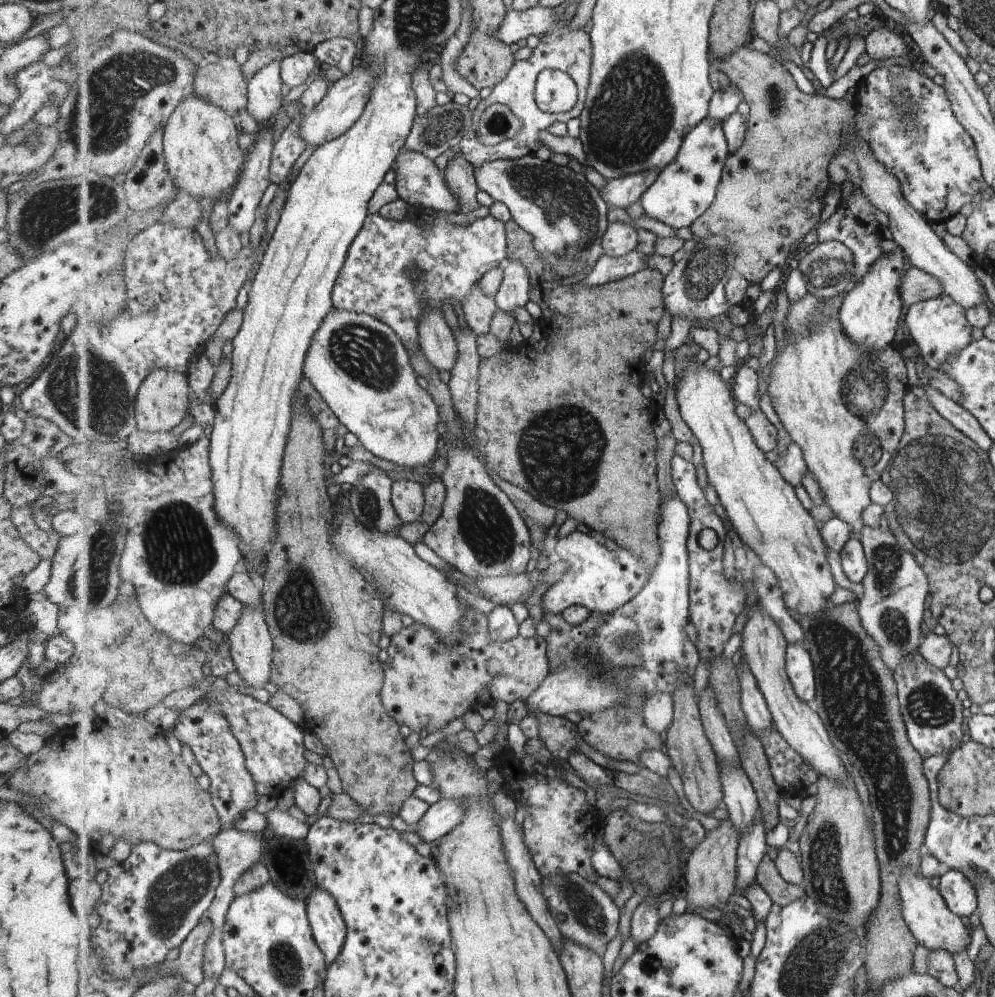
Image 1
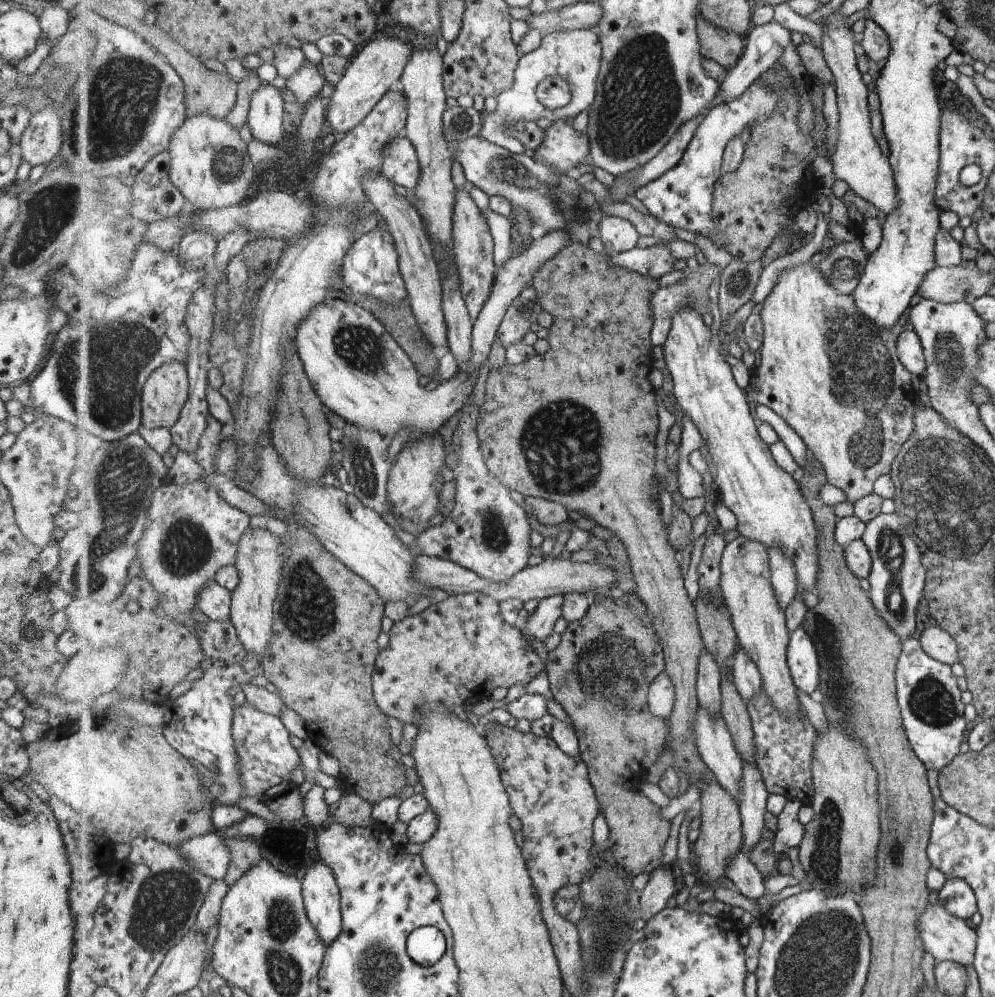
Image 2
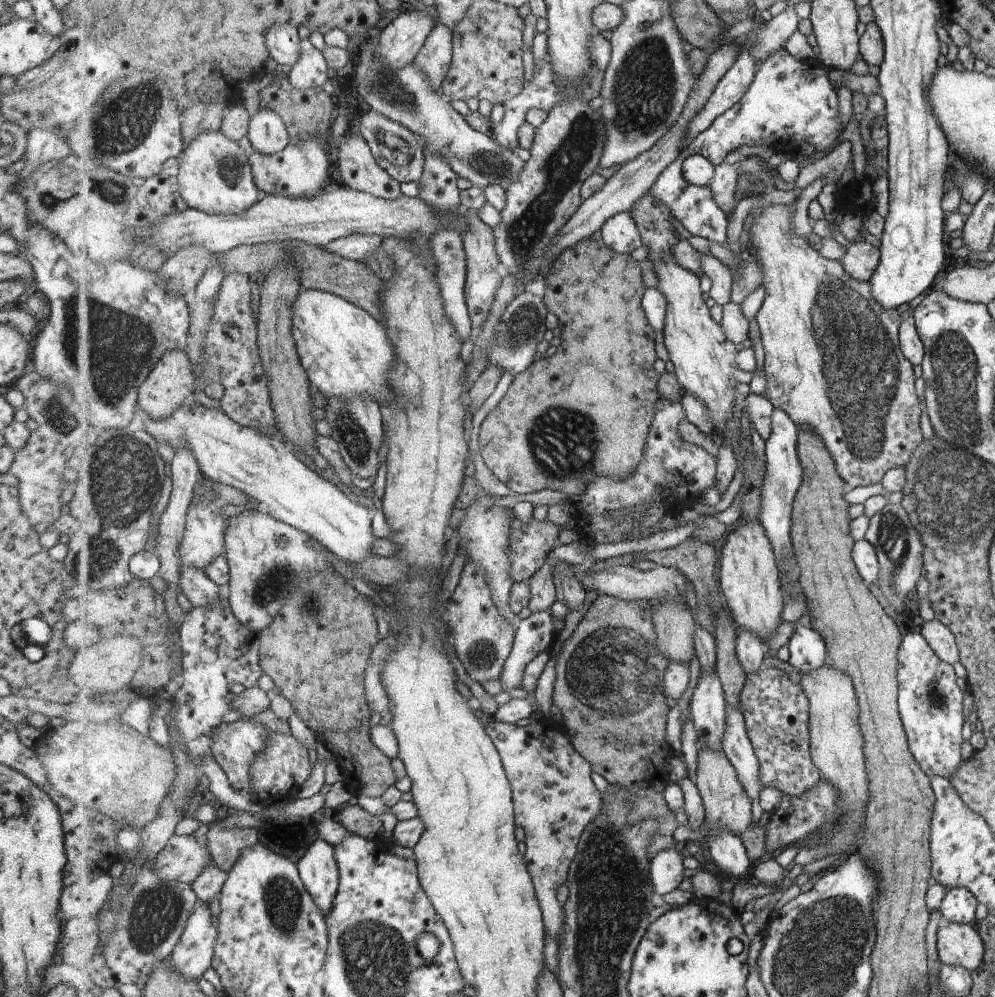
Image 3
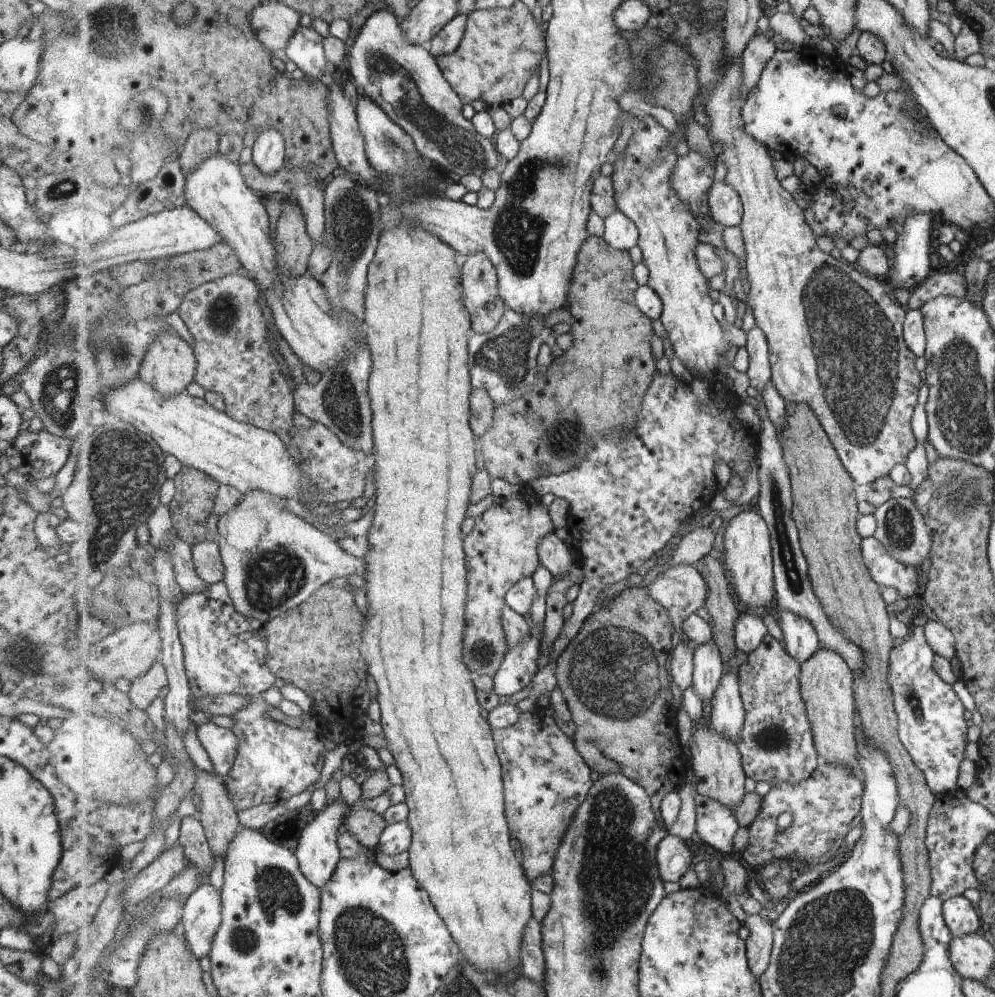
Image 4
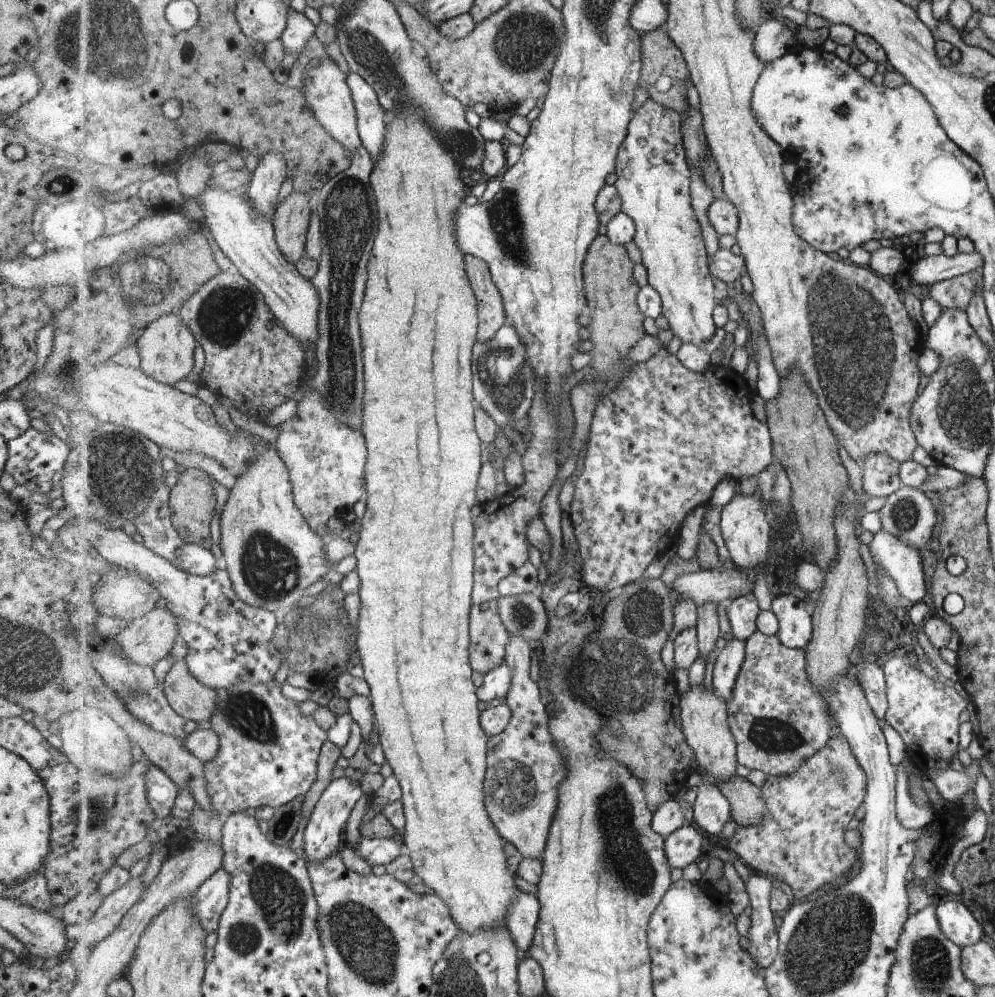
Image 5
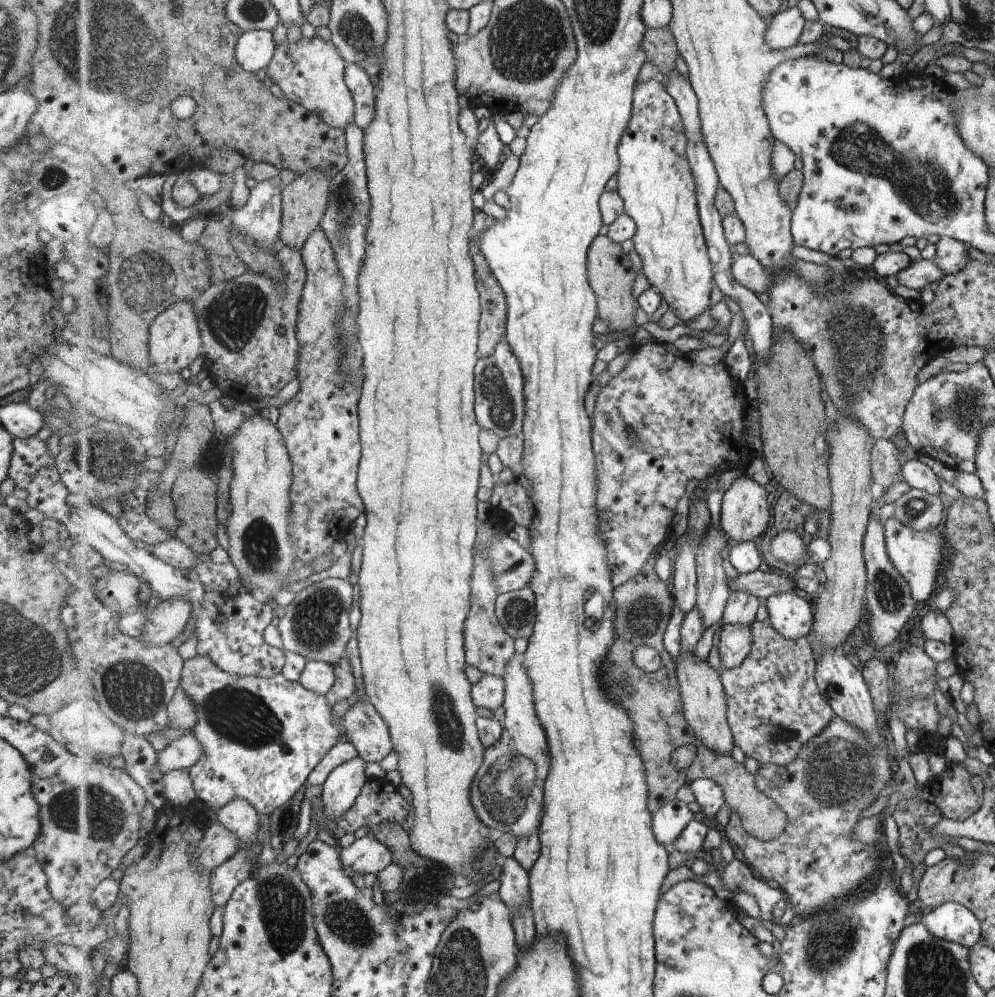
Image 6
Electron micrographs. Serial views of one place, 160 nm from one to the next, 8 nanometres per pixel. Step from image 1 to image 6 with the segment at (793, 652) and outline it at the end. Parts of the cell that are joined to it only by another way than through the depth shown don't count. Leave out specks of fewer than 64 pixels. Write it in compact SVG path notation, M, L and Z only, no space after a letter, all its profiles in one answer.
M779 593L766 600L771 624L788 639L809 636L814 627L811 604L795 593Z

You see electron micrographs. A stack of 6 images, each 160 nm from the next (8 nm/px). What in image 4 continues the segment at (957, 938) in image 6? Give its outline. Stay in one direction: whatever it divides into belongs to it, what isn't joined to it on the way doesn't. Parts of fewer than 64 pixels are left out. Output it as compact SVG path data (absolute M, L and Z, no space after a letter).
M959 895L942 901L942 916L953 938L975 933L978 930L979 912L976 904L967 900L967 896Z

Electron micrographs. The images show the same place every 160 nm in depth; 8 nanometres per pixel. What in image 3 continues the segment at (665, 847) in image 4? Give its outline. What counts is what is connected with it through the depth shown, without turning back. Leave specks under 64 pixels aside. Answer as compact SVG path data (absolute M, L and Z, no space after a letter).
M682 847L669 848L656 854L651 862L651 882L657 896L679 889L681 882L691 874L683 864L685 854Z

